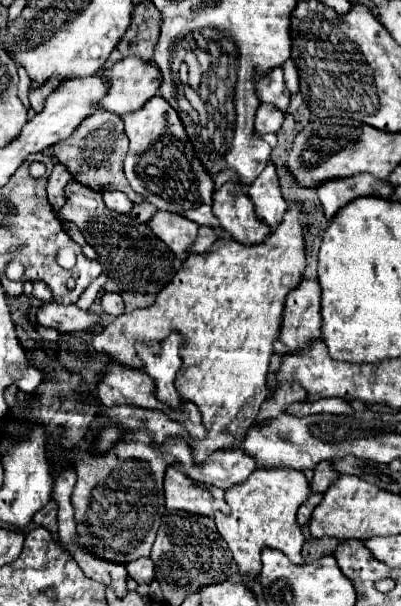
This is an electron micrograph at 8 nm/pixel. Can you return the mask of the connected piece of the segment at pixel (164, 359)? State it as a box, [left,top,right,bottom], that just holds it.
[137,332,183,408]

